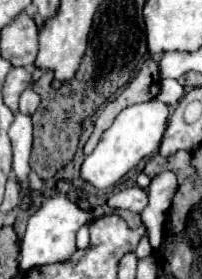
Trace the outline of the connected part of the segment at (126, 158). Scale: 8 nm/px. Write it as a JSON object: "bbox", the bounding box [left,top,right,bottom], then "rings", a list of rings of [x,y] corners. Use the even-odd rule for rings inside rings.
{"bbox":[79,98,169,190],"rings":[[[157,98],[143,104],[133,104],[131,108],[119,112],[115,122],[103,132],[97,148],[81,164],[81,172],[79,172],[81,180],[97,190],[107,190],[115,186],[129,170],[133,170],[139,164],[141,158],[155,154],[159,150],[161,136],[167,126],[167,116],[169,116],[167,104],[159,102]]]}

